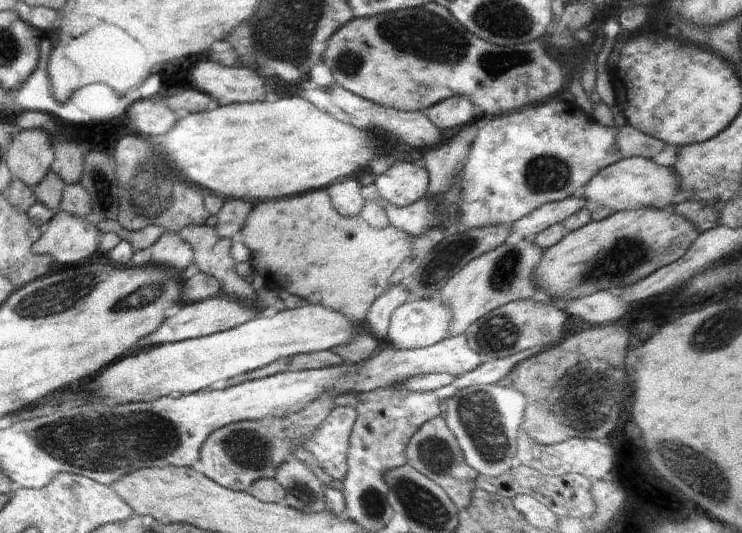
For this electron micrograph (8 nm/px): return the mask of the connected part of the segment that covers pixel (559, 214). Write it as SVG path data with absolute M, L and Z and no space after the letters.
M579 195L542 205L510 224L513 228L512 233L532 238L549 226L562 223L568 216L572 216L574 212L578 212L584 207L587 207L587 202L584 197Z

